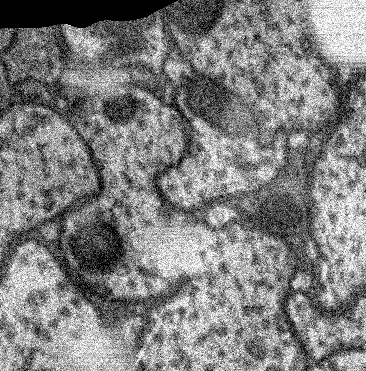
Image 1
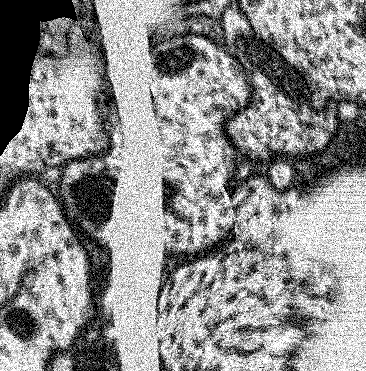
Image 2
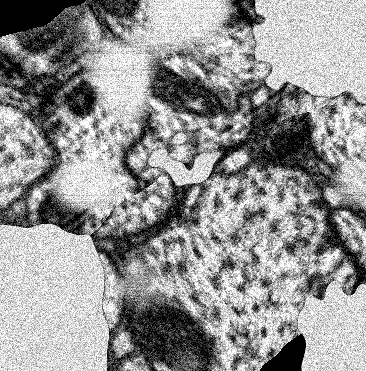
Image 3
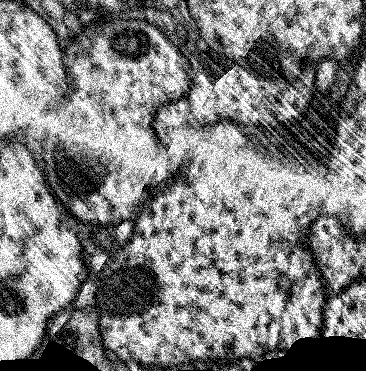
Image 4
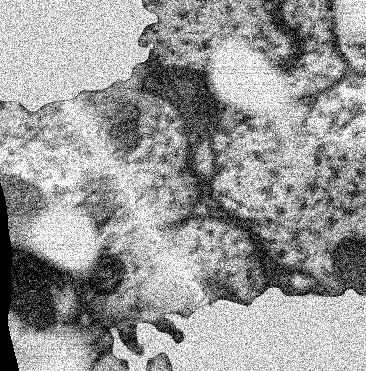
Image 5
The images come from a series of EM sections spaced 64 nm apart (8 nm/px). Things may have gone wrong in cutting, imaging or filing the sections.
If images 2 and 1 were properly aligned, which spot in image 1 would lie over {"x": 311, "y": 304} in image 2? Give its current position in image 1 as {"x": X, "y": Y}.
{"x": 266, "y": 334}

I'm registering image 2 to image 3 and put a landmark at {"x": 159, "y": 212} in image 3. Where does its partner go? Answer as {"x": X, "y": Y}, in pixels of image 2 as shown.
{"x": 206, "y": 242}

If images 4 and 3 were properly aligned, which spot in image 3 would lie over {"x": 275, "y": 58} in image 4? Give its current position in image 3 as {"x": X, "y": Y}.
{"x": 212, "y": 99}

